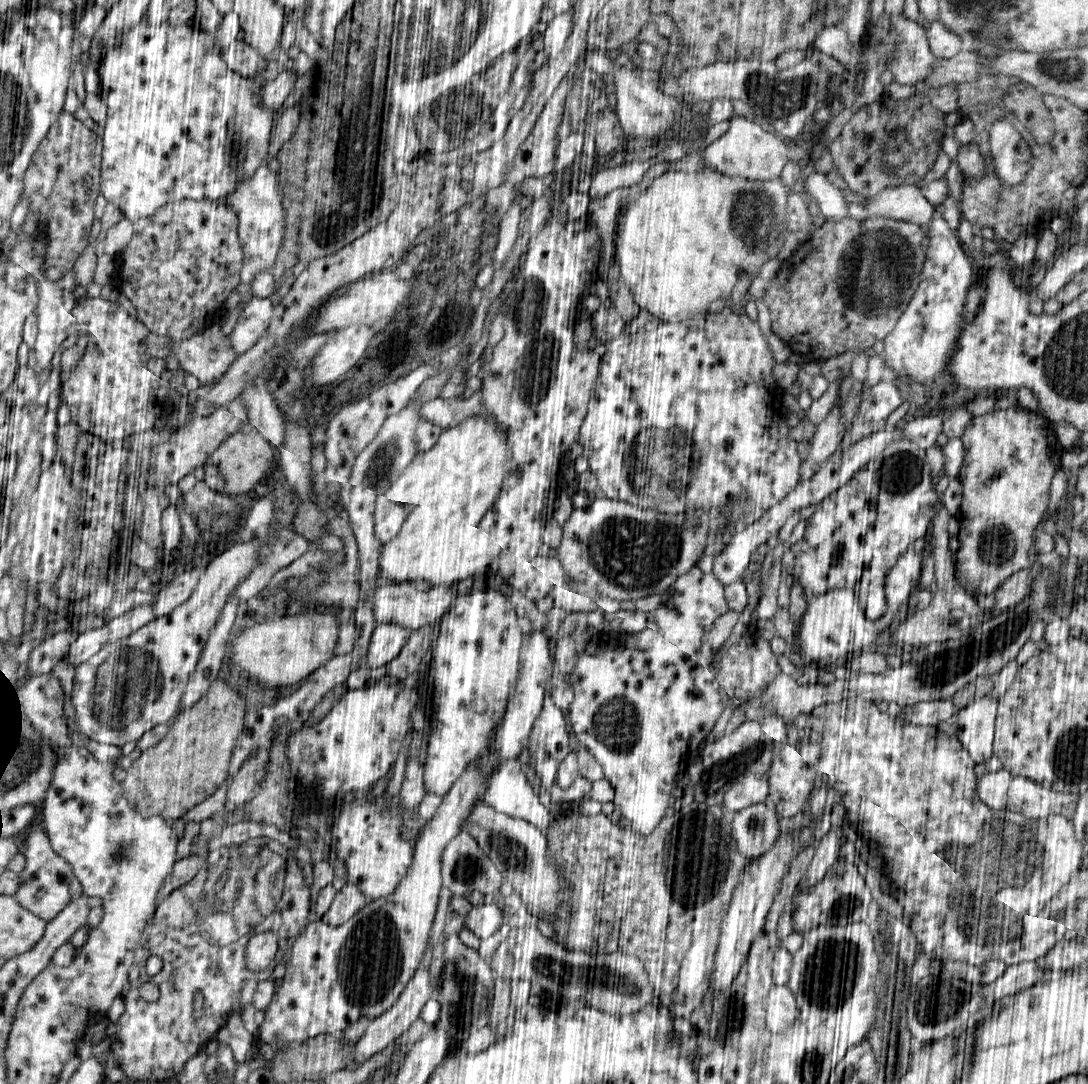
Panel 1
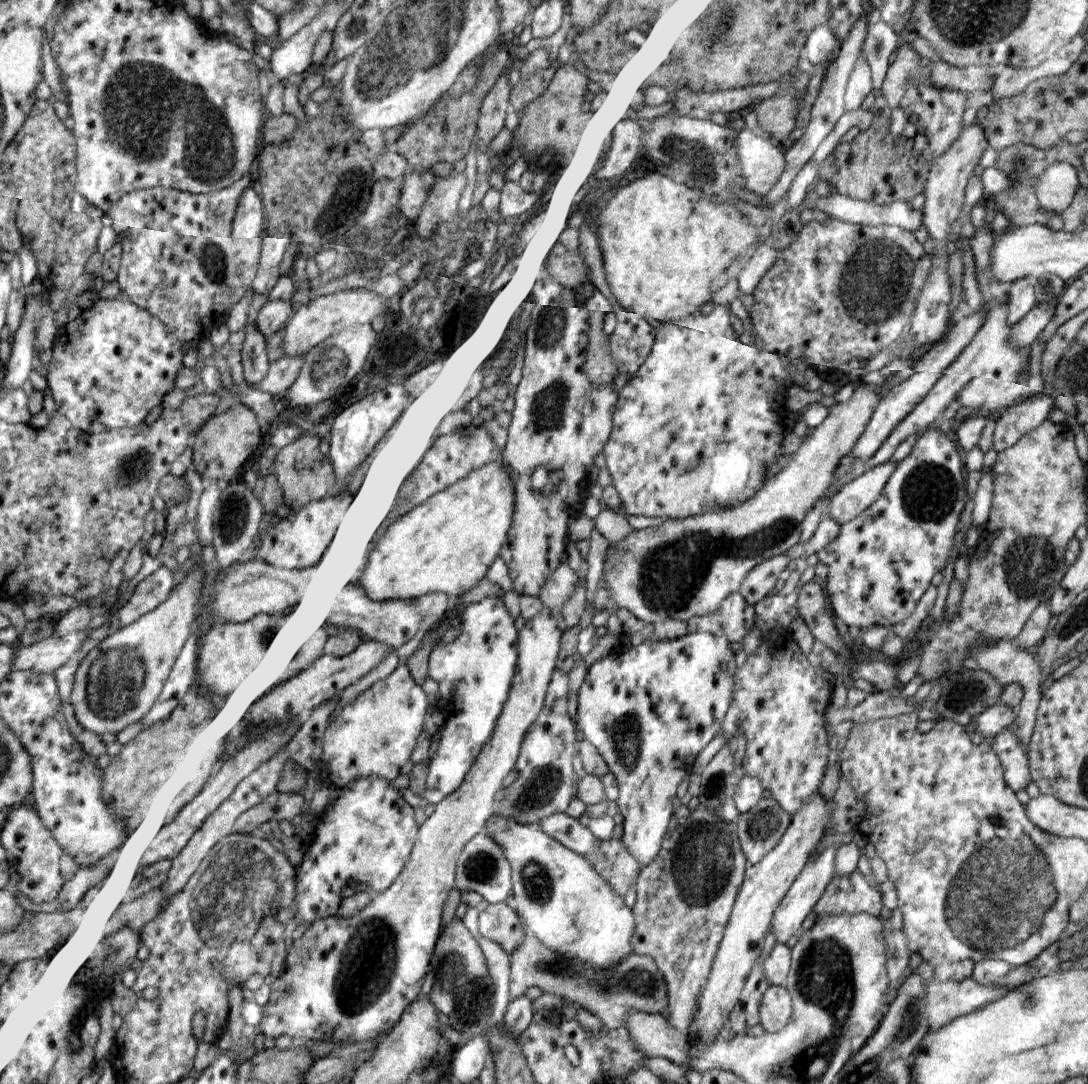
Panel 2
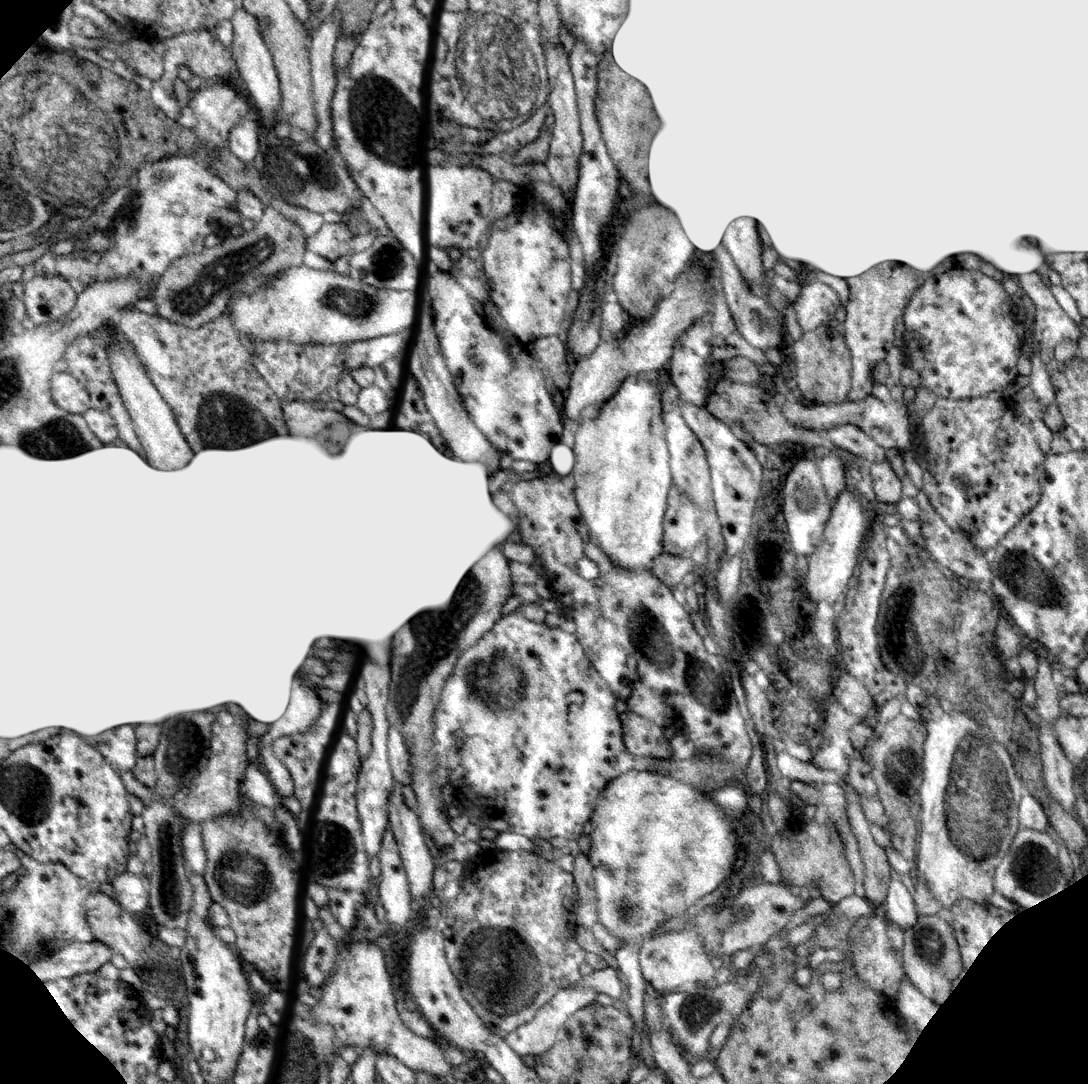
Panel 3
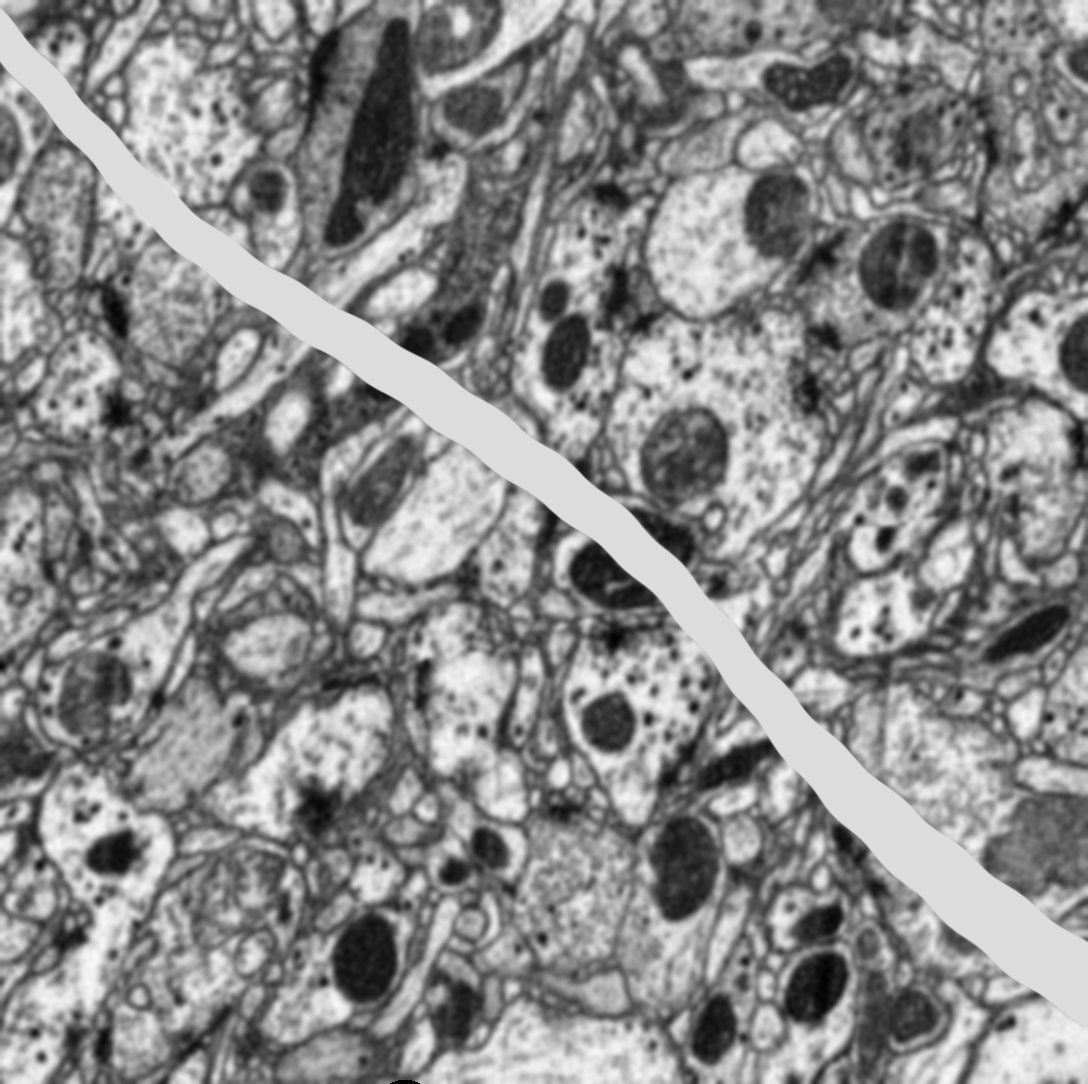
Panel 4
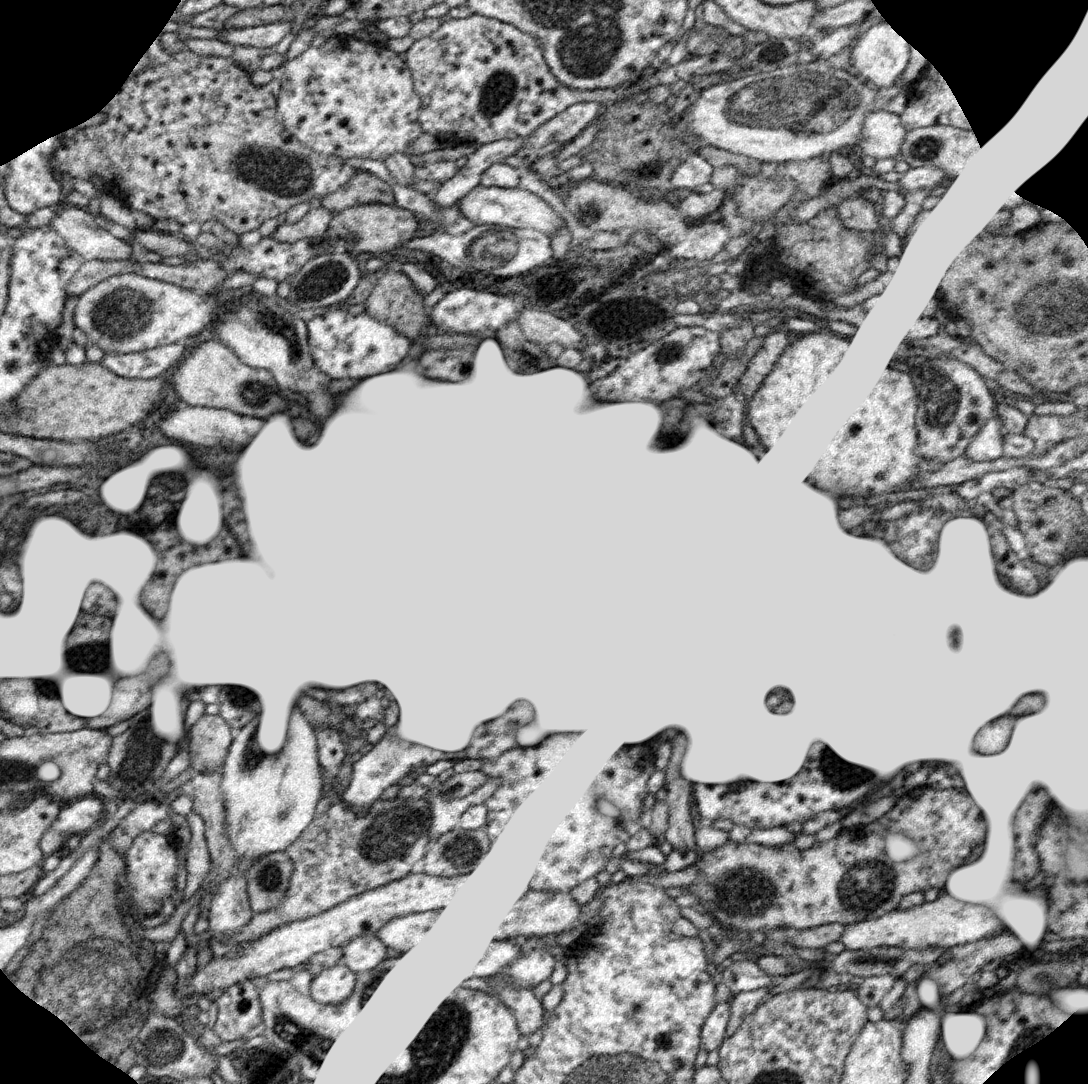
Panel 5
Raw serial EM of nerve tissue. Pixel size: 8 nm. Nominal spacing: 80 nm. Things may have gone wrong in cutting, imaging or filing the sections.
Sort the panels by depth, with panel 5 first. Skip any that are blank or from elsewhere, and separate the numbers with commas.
5, 2, 3, 1, 4

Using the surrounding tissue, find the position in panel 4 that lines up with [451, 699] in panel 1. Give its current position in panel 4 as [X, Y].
[441, 698]

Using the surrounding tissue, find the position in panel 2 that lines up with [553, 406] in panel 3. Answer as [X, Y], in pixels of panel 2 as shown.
[459, 628]

